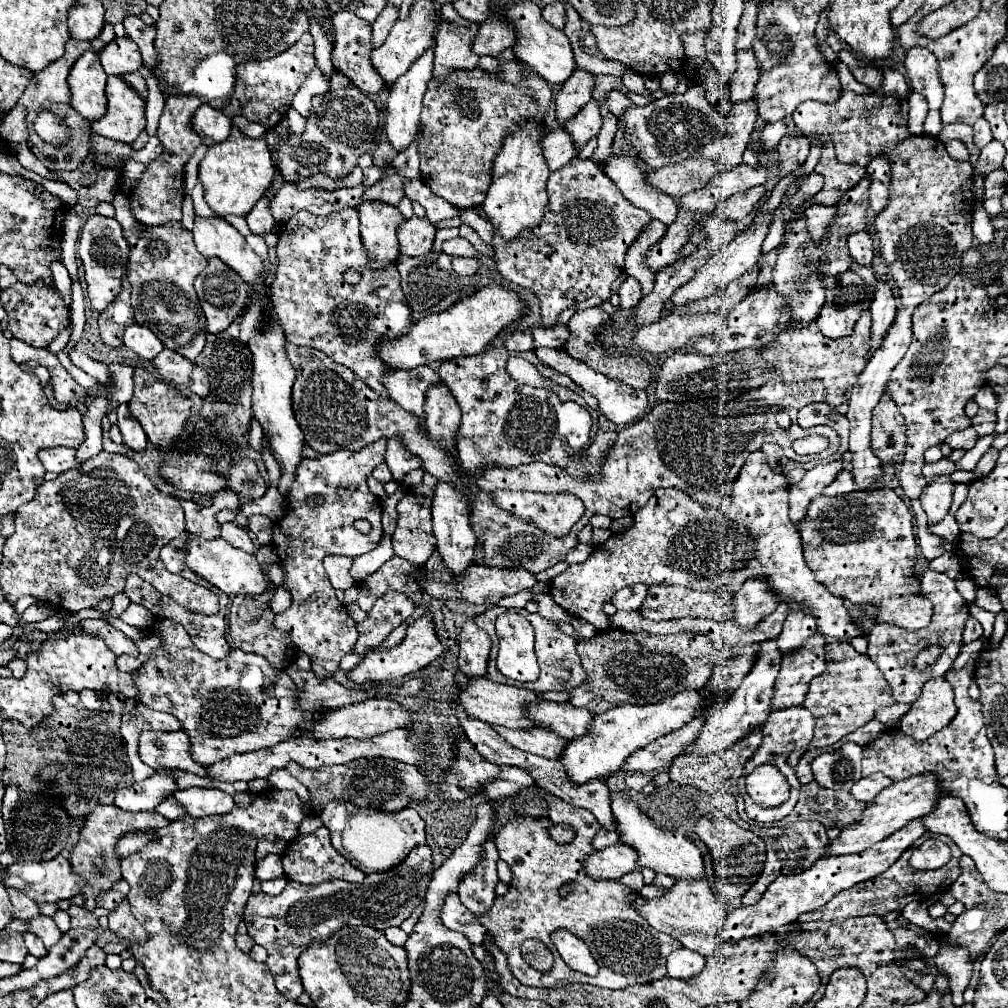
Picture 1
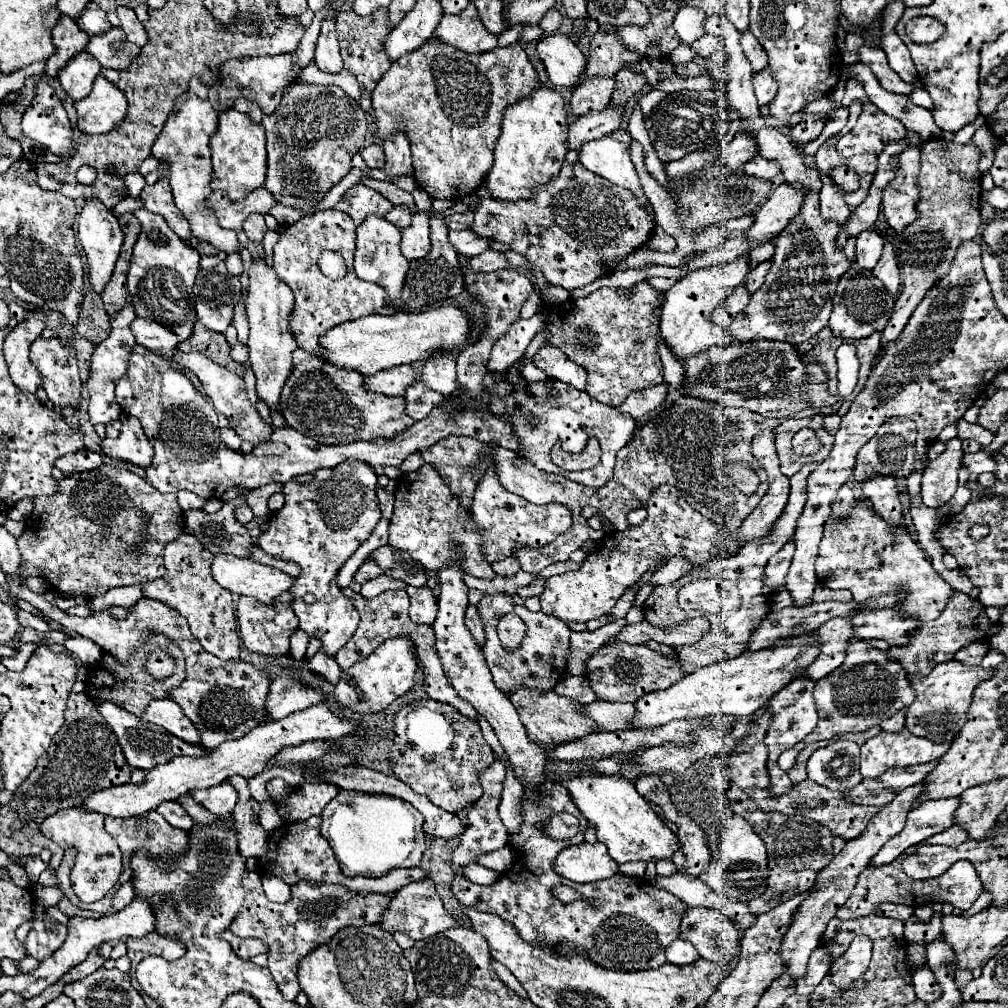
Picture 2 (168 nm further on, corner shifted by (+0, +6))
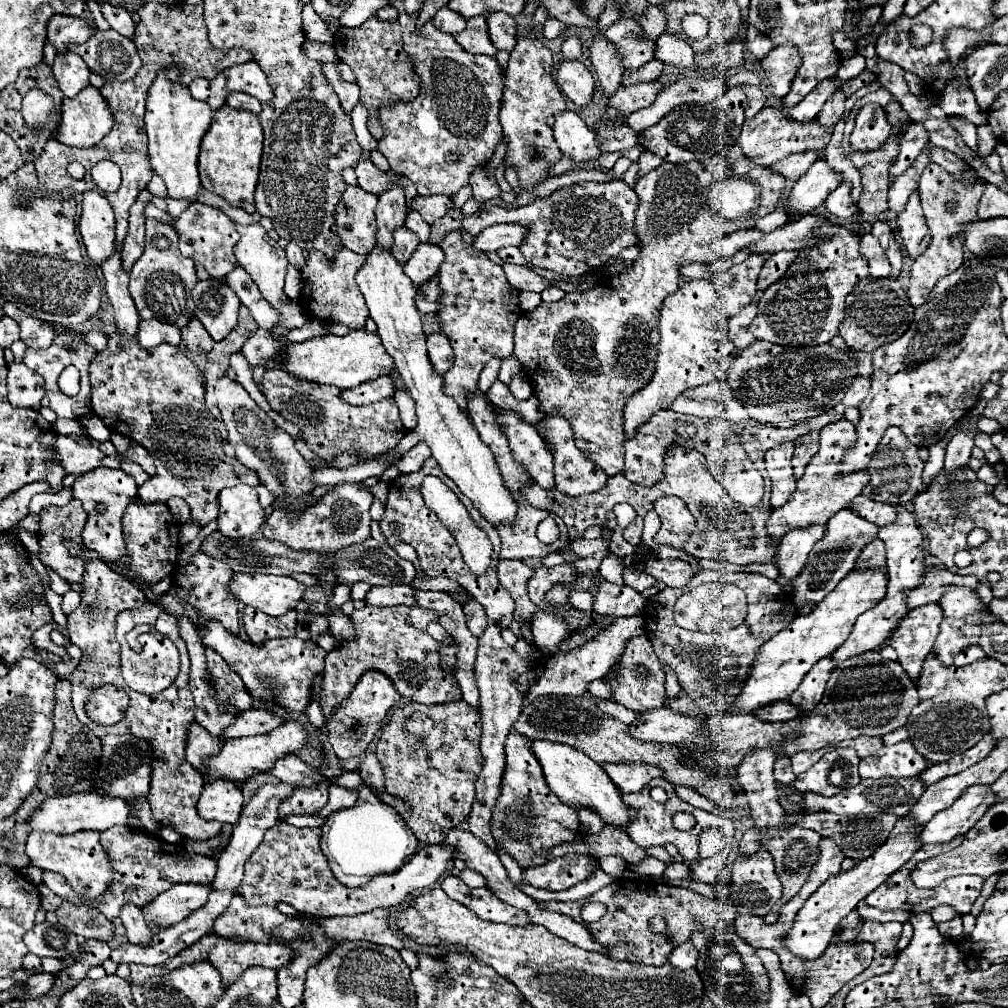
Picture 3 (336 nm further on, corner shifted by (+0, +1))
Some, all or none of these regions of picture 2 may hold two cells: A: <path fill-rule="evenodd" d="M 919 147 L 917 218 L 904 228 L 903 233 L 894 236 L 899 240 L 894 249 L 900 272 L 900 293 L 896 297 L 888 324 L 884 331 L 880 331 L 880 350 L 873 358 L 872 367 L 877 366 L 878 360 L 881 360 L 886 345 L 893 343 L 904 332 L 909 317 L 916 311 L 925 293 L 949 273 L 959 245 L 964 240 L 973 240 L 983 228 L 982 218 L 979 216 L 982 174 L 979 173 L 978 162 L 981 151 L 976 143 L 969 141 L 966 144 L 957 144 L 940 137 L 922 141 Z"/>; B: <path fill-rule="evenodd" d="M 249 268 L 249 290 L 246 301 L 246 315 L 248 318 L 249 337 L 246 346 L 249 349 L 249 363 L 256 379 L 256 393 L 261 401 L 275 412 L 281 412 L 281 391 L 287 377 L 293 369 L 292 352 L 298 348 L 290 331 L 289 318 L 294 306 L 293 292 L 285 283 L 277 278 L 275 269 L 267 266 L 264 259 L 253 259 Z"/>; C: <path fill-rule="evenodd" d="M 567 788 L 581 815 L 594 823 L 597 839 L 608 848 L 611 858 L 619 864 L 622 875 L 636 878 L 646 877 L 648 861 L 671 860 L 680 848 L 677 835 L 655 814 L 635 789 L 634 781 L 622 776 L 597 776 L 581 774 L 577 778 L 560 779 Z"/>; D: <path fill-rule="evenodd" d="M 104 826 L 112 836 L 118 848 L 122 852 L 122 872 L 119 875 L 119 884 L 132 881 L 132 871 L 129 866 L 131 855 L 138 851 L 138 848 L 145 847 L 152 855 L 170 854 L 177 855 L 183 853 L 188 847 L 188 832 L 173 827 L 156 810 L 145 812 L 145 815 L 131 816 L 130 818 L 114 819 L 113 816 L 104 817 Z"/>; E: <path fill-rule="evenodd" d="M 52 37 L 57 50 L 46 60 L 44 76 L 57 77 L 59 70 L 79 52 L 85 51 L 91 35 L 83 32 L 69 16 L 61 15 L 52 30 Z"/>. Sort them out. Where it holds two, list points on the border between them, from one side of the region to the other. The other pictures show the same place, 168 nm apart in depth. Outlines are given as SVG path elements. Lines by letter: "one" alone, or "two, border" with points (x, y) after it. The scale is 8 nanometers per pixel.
A: one
B: one
C: two, border (647, 861), (626, 861), (619, 864)
D: one
E: one

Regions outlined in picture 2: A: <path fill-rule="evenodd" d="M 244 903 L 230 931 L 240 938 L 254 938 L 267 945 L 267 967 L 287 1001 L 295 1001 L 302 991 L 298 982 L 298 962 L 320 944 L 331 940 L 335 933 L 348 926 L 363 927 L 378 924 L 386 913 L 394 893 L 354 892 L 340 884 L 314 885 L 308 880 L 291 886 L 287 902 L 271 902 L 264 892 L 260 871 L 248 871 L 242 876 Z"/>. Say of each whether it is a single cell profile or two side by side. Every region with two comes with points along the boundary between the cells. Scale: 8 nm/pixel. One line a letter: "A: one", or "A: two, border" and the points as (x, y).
A: one

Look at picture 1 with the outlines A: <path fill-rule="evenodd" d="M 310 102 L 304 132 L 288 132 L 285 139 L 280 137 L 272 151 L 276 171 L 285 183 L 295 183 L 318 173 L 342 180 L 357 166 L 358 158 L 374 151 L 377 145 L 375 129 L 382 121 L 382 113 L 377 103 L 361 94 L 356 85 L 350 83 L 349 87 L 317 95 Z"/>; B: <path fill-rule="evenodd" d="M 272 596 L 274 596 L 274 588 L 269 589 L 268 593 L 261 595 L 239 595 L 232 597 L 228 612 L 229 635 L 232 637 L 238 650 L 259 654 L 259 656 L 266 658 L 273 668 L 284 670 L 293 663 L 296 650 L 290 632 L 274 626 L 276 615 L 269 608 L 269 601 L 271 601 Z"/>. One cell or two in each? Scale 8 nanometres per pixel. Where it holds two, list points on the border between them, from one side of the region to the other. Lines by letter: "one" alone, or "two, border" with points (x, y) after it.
A: one
B: one

